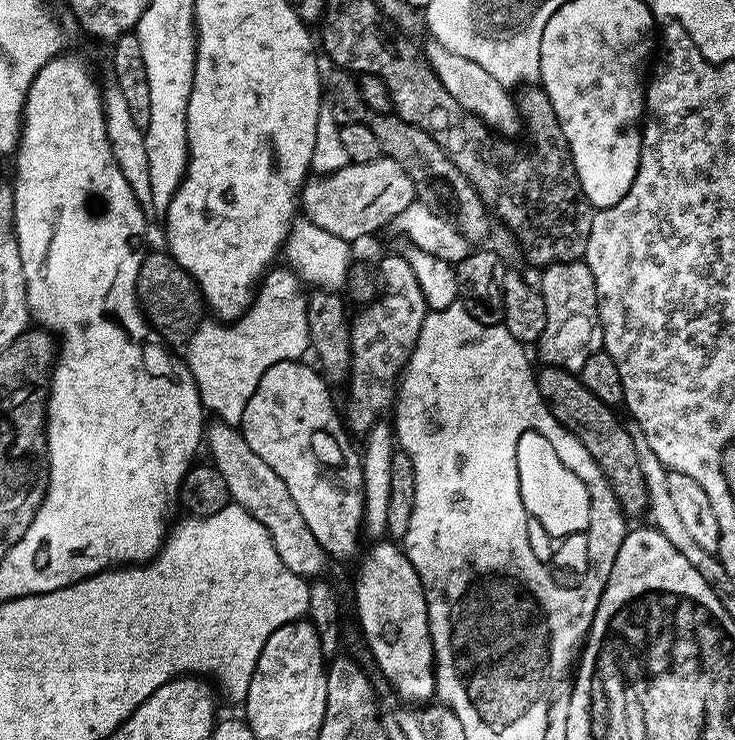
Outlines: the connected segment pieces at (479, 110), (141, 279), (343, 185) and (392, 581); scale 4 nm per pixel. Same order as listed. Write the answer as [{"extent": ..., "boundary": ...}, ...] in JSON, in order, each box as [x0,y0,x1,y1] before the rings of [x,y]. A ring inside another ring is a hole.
[{"extent":[423,39,521,138],"boundary":[[[429,39],[427,43],[428,45],[424,48],[425,53],[423,52],[426,63],[438,78],[438,82],[442,82],[446,94],[450,94],[450,98],[454,98],[454,102],[458,102],[458,106],[462,106],[470,114],[474,114],[487,128],[491,128],[493,132],[505,138],[516,138],[519,132],[521,135],[520,110],[516,106],[513,93],[504,87],[502,82],[498,82],[498,79],[494,78],[489,71],[482,70],[482,67],[478,66],[476,62],[446,50],[436,40]]]},{"extent":[136,251,206,350],"boundary":[[[149,251],[138,270],[136,294],[142,294],[140,306],[146,306],[144,312],[150,312],[150,318],[154,318],[151,326],[157,337],[173,350],[187,349],[190,338],[194,338],[194,330],[198,330],[200,321],[206,316],[206,301],[200,295],[200,287],[193,282],[192,275],[178,266],[167,251]]]},{"extent":[302,158,416,242],"boundary":[[[381,158],[369,164],[349,162],[337,172],[320,174],[305,180],[302,189],[302,212],[310,222],[314,222],[314,226],[322,226],[322,230],[330,230],[330,234],[338,234],[338,238],[343,240],[357,242],[356,240],[378,231],[379,228],[387,229],[392,220],[398,218],[398,214],[402,214],[416,199],[416,187],[410,174],[406,174],[404,167],[396,160]]]},{"extent":[356,542,436,706],"boundary":[[[376,542],[371,547],[356,572],[356,616],[373,662],[404,699],[401,701],[420,706],[436,696],[436,659],[422,578],[403,547],[392,542]]]}]

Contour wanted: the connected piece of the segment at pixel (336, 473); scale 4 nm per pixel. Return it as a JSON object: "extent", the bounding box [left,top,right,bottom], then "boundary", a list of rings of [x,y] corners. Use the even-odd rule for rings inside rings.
{"extent":[238,360,364,560],"boundary":[[[300,360],[278,362],[262,374],[262,382],[258,382],[258,390],[250,394],[250,402],[246,402],[246,410],[242,410],[242,418],[238,425],[240,433],[246,438],[246,446],[286,482],[286,490],[290,490],[290,498],[294,498],[294,506],[298,506],[302,518],[306,518],[306,526],[310,526],[310,534],[318,538],[322,550],[332,559],[348,560],[360,548],[362,541],[362,521],[364,518],[364,465],[361,453],[352,445],[345,421],[336,413],[336,404],[332,401],[333,389],[315,367],[304,364]]]}

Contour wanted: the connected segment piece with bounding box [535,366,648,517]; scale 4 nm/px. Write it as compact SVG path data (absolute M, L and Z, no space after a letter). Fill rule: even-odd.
M541 367L535 373L536 385L554 418L567 432L572 432L586 446L586 450L598 462L606 482L610 485L614 498L620 503L620 512L625 517L645 515L648 507L648 491L640 473L640 463L632 445L632 433L615 416L613 405L594 398L590 390L581 382L579 375L565 368Z

